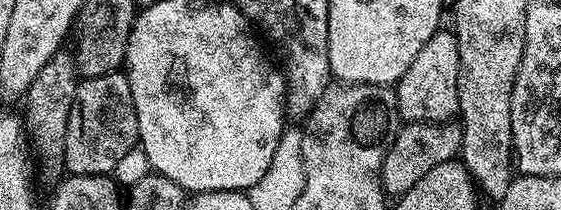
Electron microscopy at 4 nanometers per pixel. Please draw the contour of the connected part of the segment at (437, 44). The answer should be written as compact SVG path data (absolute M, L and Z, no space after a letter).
M438 30L418 50L418 58L410 62L410 70L402 74L402 78L394 85L396 105L400 111L400 119L414 124L431 124L448 122L460 111L458 98L458 78L460 77L460 59L458 58L458 42L455 31Z

